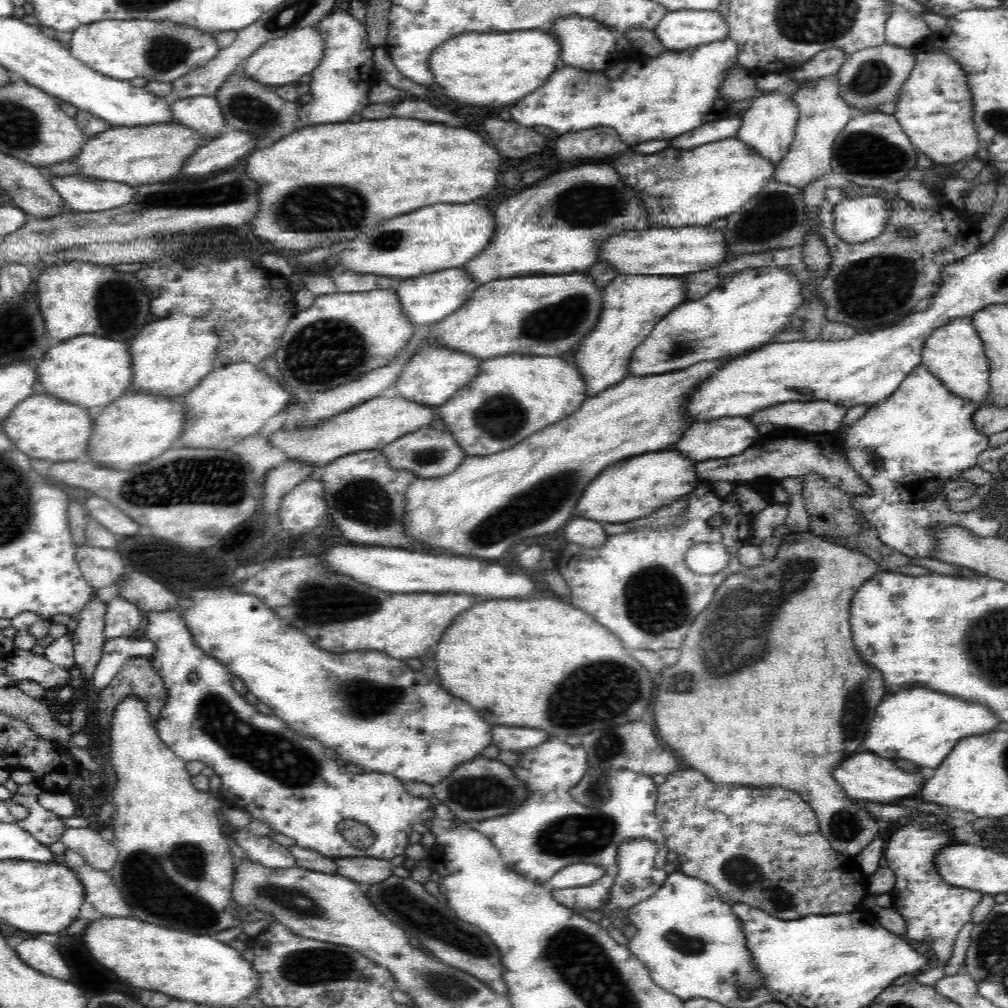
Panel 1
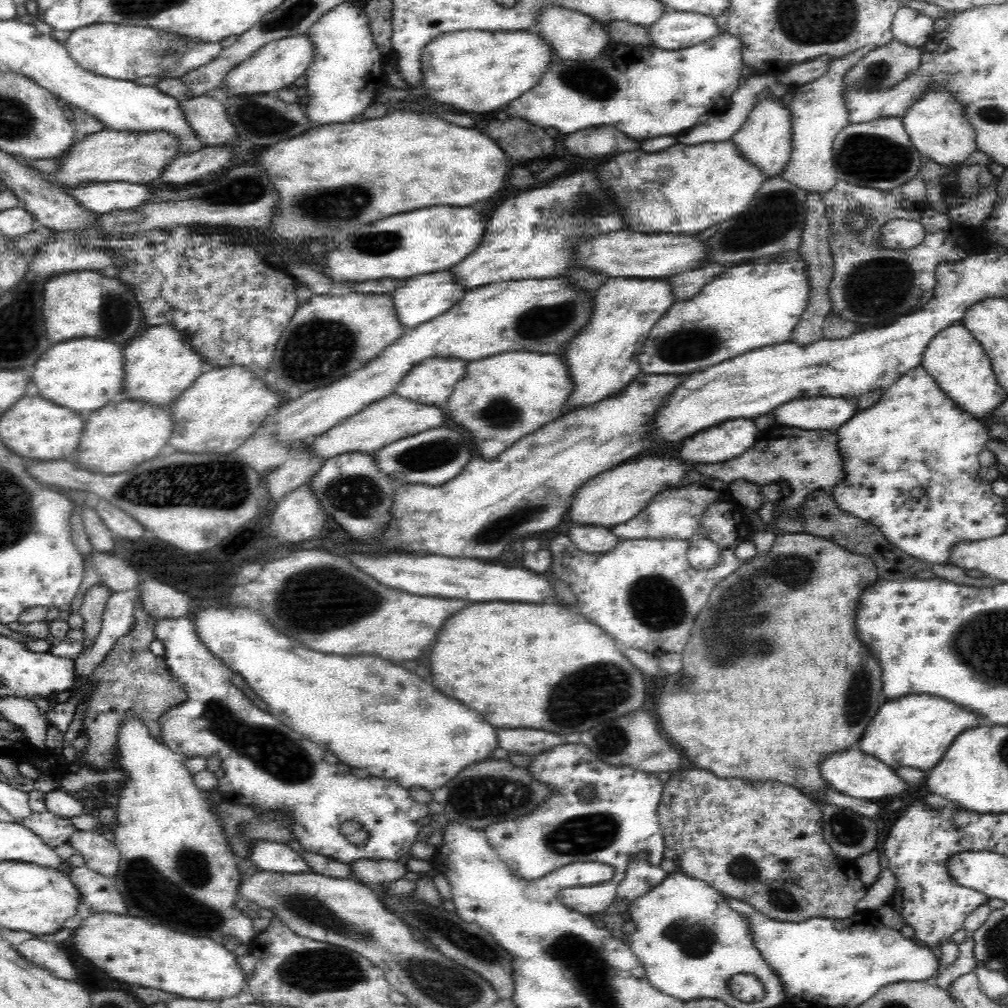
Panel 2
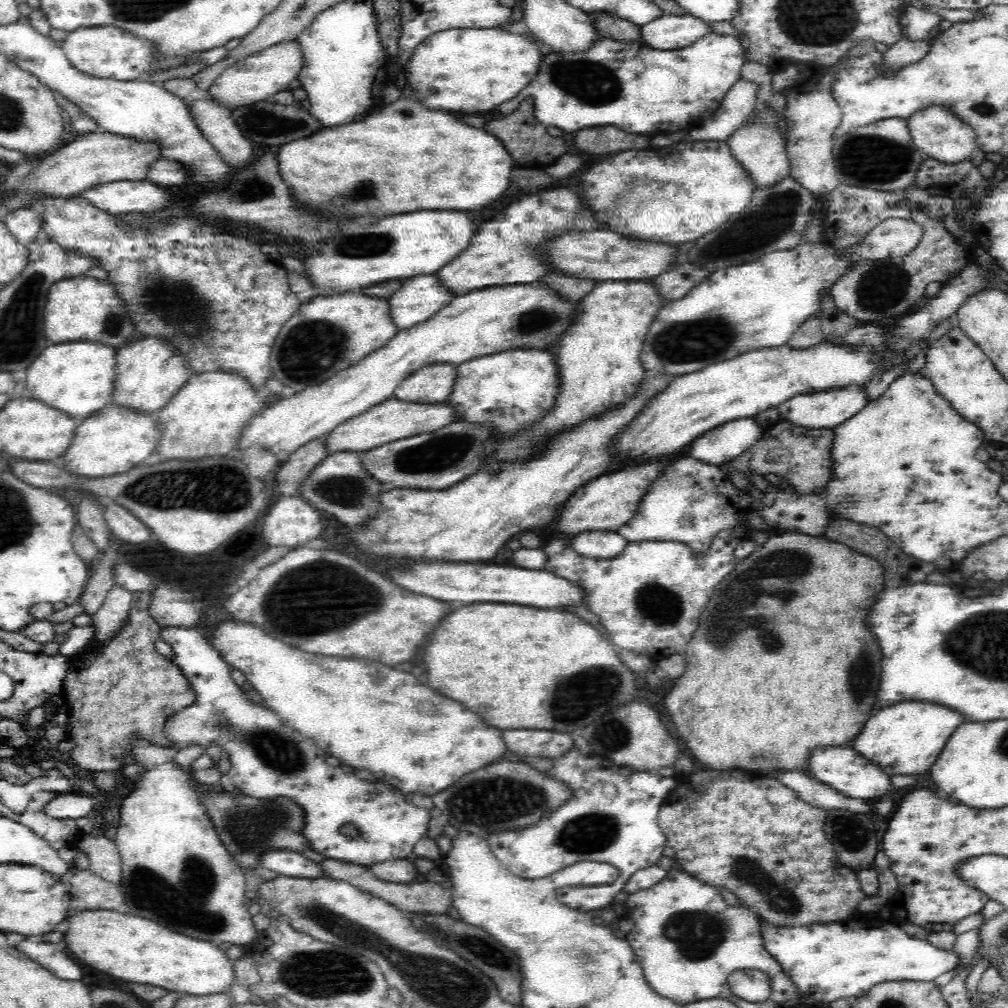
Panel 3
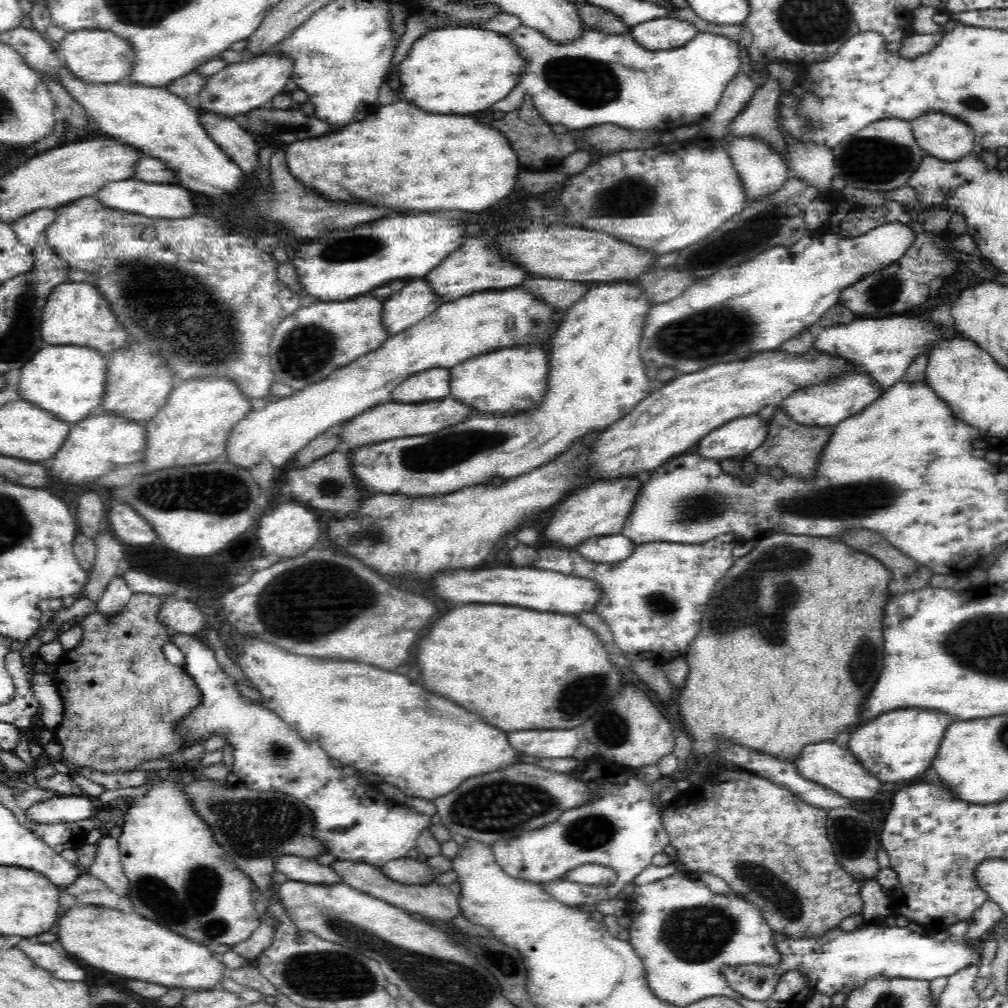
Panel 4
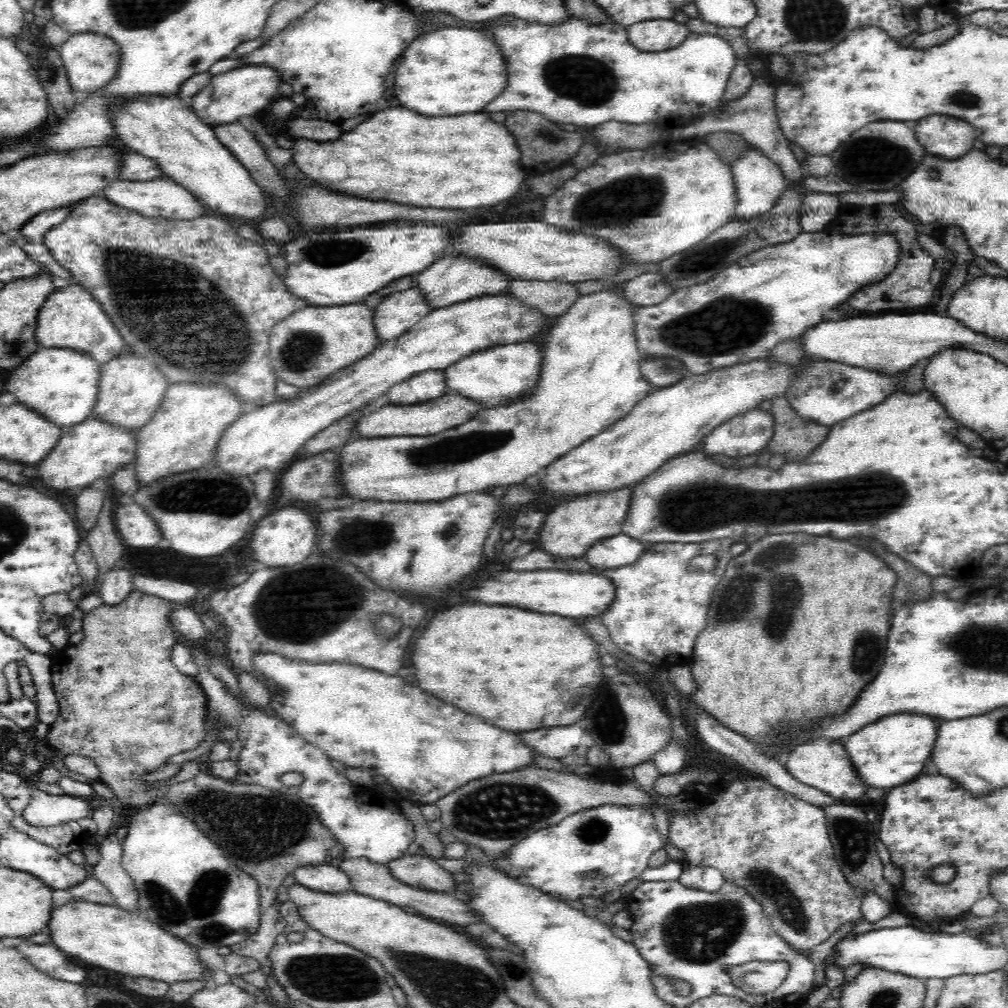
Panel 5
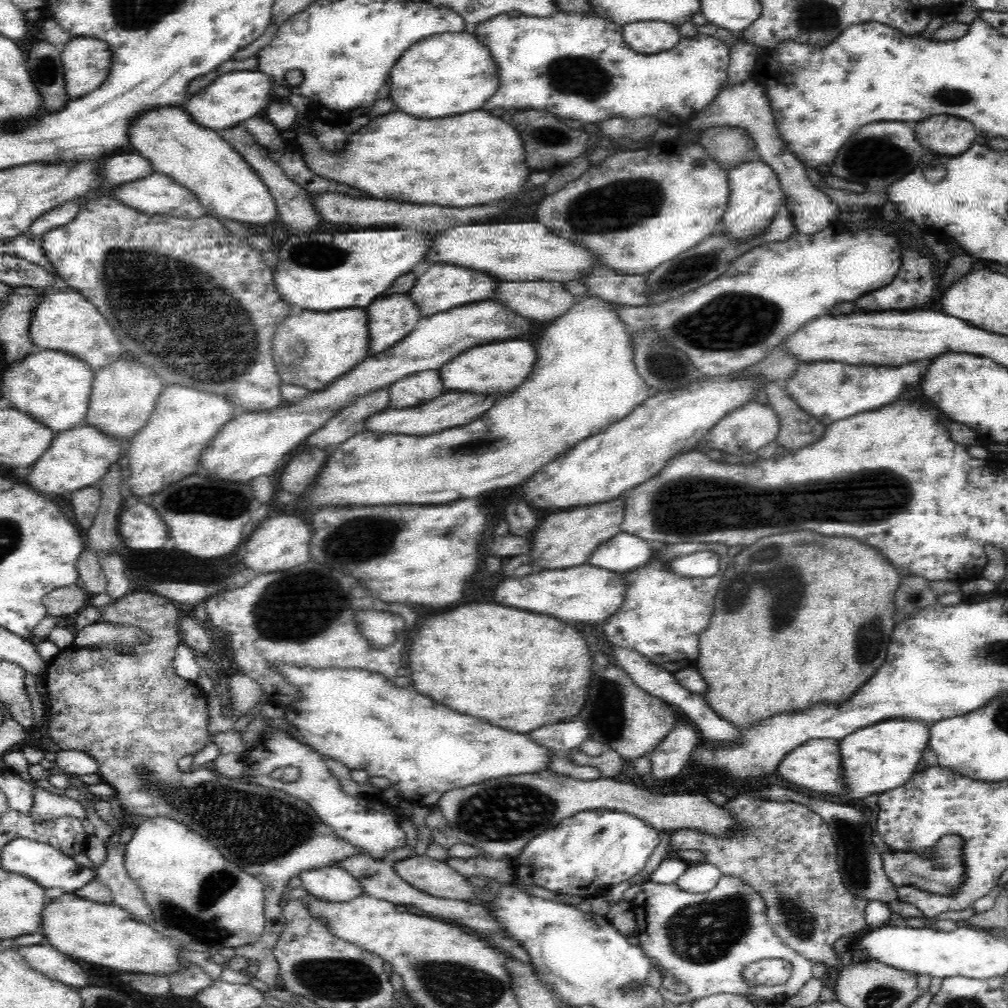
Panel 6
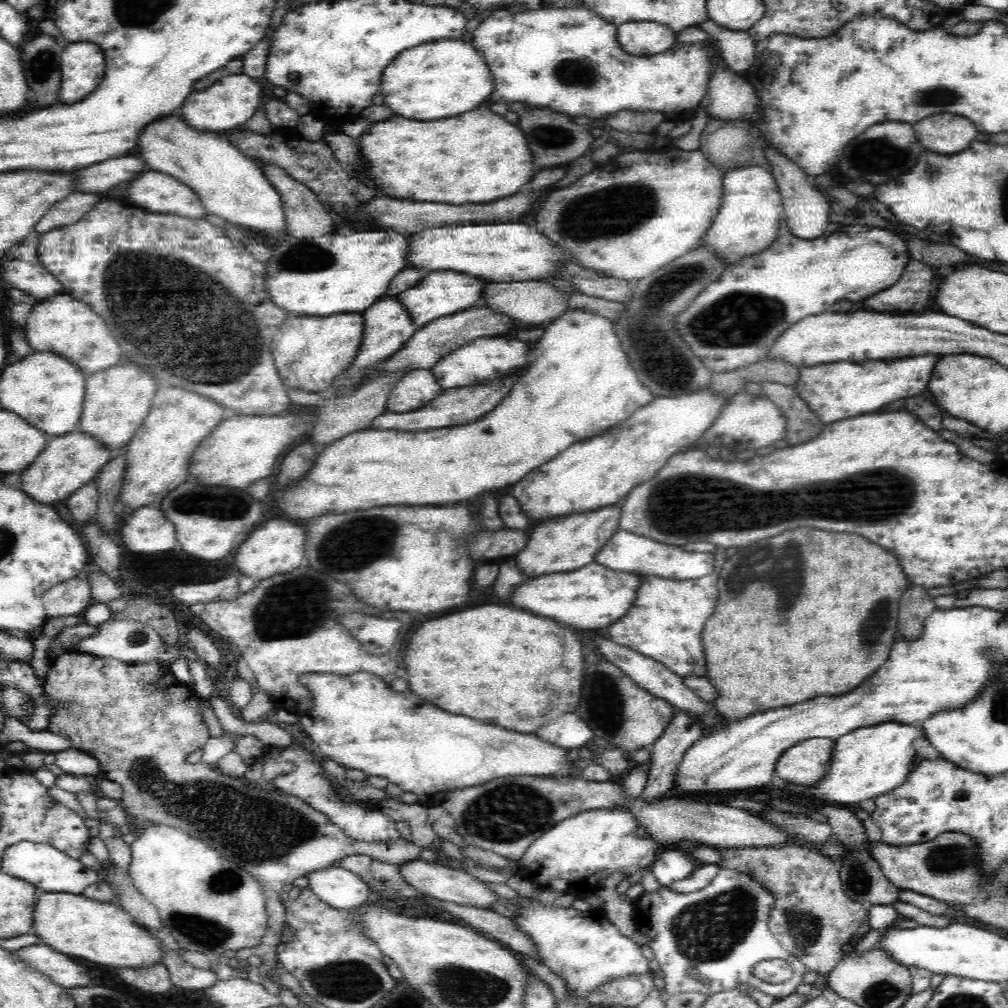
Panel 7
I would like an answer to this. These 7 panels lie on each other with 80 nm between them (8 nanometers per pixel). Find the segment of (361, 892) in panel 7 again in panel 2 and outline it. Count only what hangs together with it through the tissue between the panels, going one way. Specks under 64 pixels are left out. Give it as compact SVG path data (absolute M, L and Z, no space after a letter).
M256 841L249 851L251 861L262 870L288 873L309 870L306 861L286 844Z

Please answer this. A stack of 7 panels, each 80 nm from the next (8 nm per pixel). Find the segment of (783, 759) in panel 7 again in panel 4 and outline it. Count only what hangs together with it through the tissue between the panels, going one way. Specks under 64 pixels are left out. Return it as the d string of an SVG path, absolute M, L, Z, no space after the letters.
M820 742L809 744L799 753L795 759L795 768L808 781L817 782L827 789L834 790L840 797L848 798L851 801L866 800L882 792L880 788L884 782L871 776L866 769L858 762L854 753L842 742Z

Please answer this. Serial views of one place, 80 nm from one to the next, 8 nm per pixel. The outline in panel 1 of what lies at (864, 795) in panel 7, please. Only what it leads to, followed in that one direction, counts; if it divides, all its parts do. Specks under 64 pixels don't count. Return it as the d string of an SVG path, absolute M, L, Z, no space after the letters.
M934 690L886 692L870 722L864 746L887 760L904 758L918 767L938 768L958 738L966 738L966 734L984 737L996 730L1007 729L1004 722L993 714L993 710L986 712L982 706L966 706L966 702L958 702L958 698L946 698L946 694L934 694Z

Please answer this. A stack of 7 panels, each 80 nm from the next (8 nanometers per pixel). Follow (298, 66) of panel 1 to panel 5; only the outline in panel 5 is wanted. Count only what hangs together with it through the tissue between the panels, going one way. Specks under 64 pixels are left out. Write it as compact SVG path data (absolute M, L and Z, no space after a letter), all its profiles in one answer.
M246 65L232 68L211 77L208 84L193 96L191 108L198 119L206 125L222 125L235 121L242 116L261 113L268 104L280 96L278 87L282 84L281 72L267 65Z

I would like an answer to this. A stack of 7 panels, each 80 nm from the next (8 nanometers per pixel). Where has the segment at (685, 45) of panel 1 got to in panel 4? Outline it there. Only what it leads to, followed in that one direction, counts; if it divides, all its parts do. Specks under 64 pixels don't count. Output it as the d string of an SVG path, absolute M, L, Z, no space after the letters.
M667 16L633 26L630 33L633 40L645 50L668 51L684 47L700 31L695 24Z

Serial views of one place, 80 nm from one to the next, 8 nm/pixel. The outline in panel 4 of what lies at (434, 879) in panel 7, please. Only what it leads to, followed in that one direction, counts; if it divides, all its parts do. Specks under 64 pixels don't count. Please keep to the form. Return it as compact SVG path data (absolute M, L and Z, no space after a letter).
M408 856L387 862L380 867L380 871L388 879L405 885L432 883L435 877L426 863L420 863Z

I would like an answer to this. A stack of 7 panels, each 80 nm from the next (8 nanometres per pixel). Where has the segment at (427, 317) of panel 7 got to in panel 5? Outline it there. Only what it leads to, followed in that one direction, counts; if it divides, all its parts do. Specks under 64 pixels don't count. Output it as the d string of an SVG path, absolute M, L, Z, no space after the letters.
M450 254L440 261L426 267L415 276L415 284L421 290L429 306L434 309L444 308L478 296L502 295L507 292L513 278L497 268L484 265L480 259L463 258L462 254Z

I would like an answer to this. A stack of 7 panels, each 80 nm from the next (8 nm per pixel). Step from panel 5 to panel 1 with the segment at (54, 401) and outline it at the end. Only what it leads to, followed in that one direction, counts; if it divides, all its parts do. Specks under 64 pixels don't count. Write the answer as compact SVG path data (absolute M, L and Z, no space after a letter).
M78 336L78 338L70 338L66 342L52 342L49 349L43 355L43 359L37 364L37 378L40 388L43 388L46 394L59 398L59 400L71 402L71 404L77 404L81 408L96 408L96 406L108 406L111 402L114 402L117 398L124 396L128 392L131 392L131 380L133 379L133 370L131 370L131 354L128 352L128 346L122 344L122 342L116 342L116 340L108 340L108 338L98 338L98 336Z

